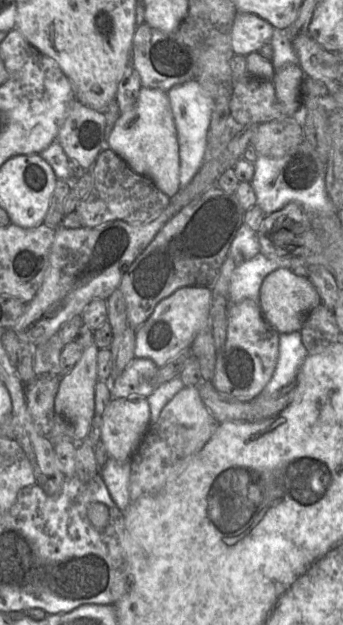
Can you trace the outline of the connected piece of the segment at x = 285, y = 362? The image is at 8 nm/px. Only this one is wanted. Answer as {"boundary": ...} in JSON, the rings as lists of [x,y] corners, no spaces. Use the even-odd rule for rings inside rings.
{"boundary":[[[300,331],[280,334],[279,356],[275,371],[262,392],[249,403],[269,401],[276,391],[296,380],[308,355]]]}

